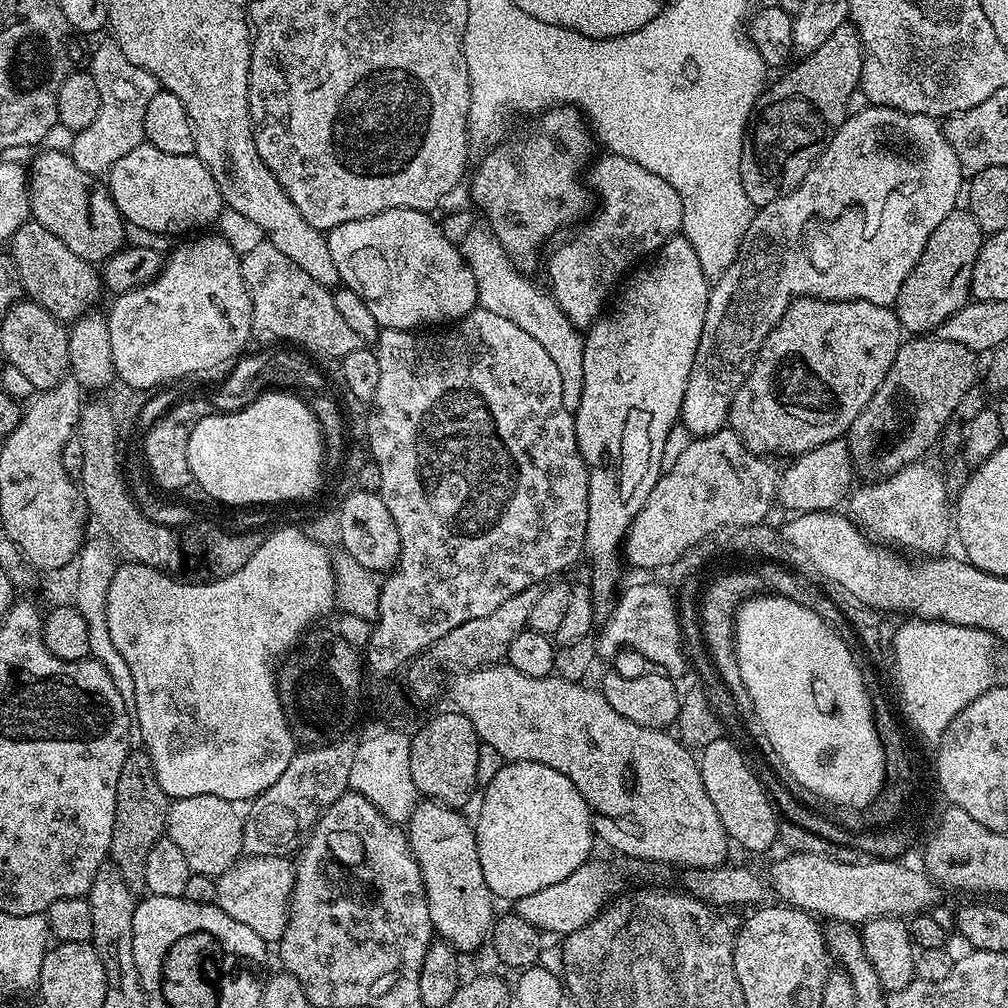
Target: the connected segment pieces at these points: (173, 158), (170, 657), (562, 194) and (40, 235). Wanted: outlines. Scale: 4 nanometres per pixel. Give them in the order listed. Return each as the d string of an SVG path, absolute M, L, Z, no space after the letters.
M147 142L139 144L134 150L130 150L130 154L126 154L126 158L118 158L118 162L114 162L112 169L106 174L106 187L108 192L114 198L114 202L118 206L120 215L124 217L129 225L132 224L136 228L141 228L144 232L161 232L164 236L176 236L179 232L188 232L184 234L192 234L197 230L204 230L208 224L208 188L210 192L210 181L208 179L208 171L203 162L195 156L179 156L178 154L166 154L162 150L158 150L154 145Z
M280 532L280 536L272 536L272 540L267 540L264 548L260 548L260 552L249 558L238 571L231 572L229 576L218 577L204 586L194 586L190 582L168 576L164 570L154 568L151 564L124 562L117 567L106 594L106 626L110 626L110 638L114 638L114 646L118 646L122 658L126 658L126 666L130 666L130 675L134 678L138 724L142 728L144 739L143 751L148 753L154 766L154 774L158 774L158 786L162 786L164 793L172 800L210 794L233 802L251 801L261 796L270 786L274 786L274 782L282 778L282 770L286 770L286 766L290 766L290 762L296 757L298 741L288 725L288 716L280 701L276 677L278 661L287 657L301 643L299 640L303 638L304 631L311 624L318 623L323 616L330 615L332 608L337 607L334 560L331 555L328 557L328 552L322 545L320 540L308 538L306 533Z
M564 106L559 110L548 110L537 120L540 121L536 124L536 137L533 140L528 140L525 144L501 142L487 154L481 155L484 157L481 158L480 165L472 176L472 186L470 185L471 203L477 204L484 211L484 216L488 219L485 221L487 227L492 229L492 235L498 238L500 245L520 266L534 263L535 252L563 224L579 225L594 208L593 197L582 179L582 173L589 167L590 157L593 155L594 136L580 109Z
M31 218L18 226L10 241L10 255L20 275L23 295L42 306L56 320L71 322L97 307L102 293L102 276L87 260L78 258L66 242L58 242L46 226Z

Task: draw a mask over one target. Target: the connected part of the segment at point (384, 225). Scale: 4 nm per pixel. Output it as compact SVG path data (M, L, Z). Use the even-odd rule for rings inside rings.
M391 208L370 218L346 222L332 229L328 236L330 255L334 257L334 266L338 266L343 287L354 290L366 302L381 328L411 332L425 326L444 326L461 320L478 306L478 282L474 282L470 266L459 247L446 238L439 223L432 218L429 213L413 208Z

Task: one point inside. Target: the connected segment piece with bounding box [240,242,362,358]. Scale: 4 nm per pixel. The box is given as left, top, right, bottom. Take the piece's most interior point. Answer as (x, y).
(287, 303)

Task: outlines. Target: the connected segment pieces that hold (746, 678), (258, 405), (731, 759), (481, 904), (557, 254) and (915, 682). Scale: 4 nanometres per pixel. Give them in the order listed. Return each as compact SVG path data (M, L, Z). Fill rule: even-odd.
M752 594L737 607L734 613L734 631L736 634L736 665L742 674L747 699L750 701L751 711L762 720L762 730L767 730L770 737L771 755L776 755L778 764L786 766L793 781L797 780L799 787L811 793L813 797L821 796L832 804L842 804L845 809L866 807L884 788L887 764L884 761L884 746L875 726L875 714L872 712L871 700L868 697L866 686L863 684L861 665L856 664L848 644L839 636L833 625L818 618L806 606L798 606L790 598L773 596L771 594Z
M269 390L256 397L244 408L239 408L236 412L220 412L210 414L194 426L190 434L190 444L188 446L188 465L192 471L192 479L205 493L205 497L224 496L224 500L276 500L280 496L300 496L300 492L308 492L312 484L316 484L316 460L320 460L320 444L316 437L316 424L312 424L312 411L308 408L303 399L299 400L299 395L289 394L284 390Z
M721 738L703 745L701 752L704 753L699 753L698 756L702 786L706 794L710 794L710 802L714 802L718 818L722 818L722 826L729 841L733 845L741 844L748 852L764 852L772 843L777 843L781 821L771 798L768 797L768 791L757 778L753 765L748 765L739 746L728 739Z
M435 802L417 803L406 825L408 845L418 863L430 906L430 922L435 935L448 941L457 953L472 952L485 947L494 915L494 897L482 878L482 862L478 862L476 829L455 808Z
M604 154L601 160L591 161L586 180L598 197L598 207L565 244L558 245L548 256L550 295L577 330L591 328L630 269L659 252L682 228L682 198L678 190L666 178L650 174L646 166L625 156Z
M908 618L903 621L901 628L897 627L893 633L893 667L898 678L900 694L904 704L903 715L932 742L939 741L950 722L965 706L976 697L980 697L985 690L995 687L996 664L994 662L995 637L989 632L977 628L967 628L957 624L947 624L941 620L917 620Z

